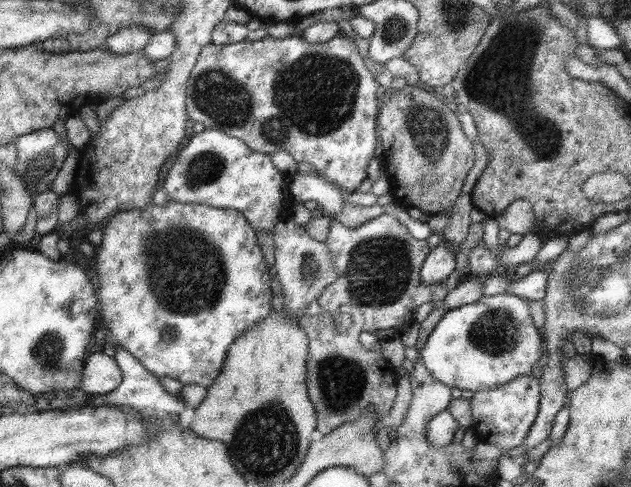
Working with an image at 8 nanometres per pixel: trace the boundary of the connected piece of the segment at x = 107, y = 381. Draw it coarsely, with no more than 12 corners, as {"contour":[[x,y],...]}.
{"contour":[[102,352],[85,359],[77,389],[102,395],[120,382],[115,359]]}

